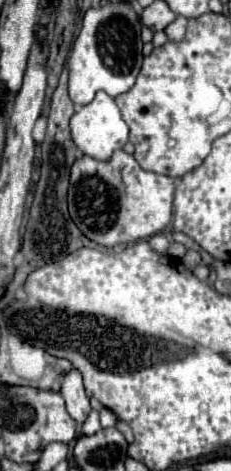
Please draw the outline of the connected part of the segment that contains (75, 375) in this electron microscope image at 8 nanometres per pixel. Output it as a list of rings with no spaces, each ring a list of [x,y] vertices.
[[[71,369],[67,373],[63,373],[63,381],[61,381],[61,395],[67,403],[67,411],[69,415],[81,425],[85,421],[85,417],[91,411],[89,405],[89,397],[85,395],[85,387],[83,387],[83,375],[77,369]]]

